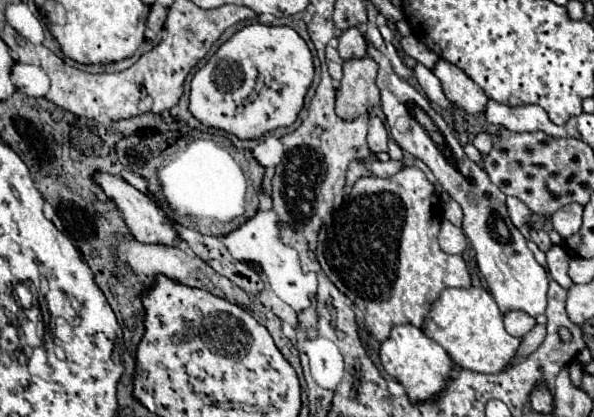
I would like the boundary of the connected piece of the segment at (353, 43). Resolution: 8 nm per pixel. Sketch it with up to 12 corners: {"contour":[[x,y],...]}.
{"contour":[[353,27],[339,35],[343,59],[365,57],[367,39]]}

